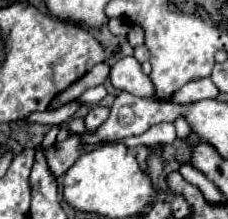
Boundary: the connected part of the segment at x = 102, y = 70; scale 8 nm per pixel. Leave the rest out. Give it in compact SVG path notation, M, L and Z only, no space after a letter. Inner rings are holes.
M107 63L95 65L84 77L73 83L71 87L67 87L61 95L57 95L57 99L51 103L49 109L55 109L55 107L59 107L59 105L63 105L63 103L73 101L75 97L79 97L79 95L89 89L89 87L97 87L97 85L105 83L105 79L109 77L109 69L111 69L111 67L109 67Z

